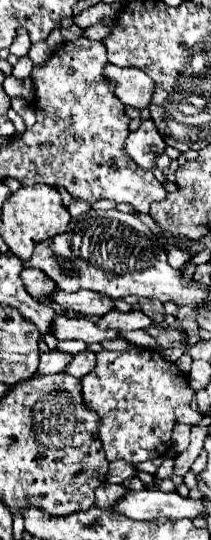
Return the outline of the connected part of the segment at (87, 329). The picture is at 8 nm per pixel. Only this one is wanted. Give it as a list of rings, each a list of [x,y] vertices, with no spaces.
[[[57,315],[51,323],[51,335],[55,335],[59,341],[77,339],[77,341],[91,345],[91,343],[115,339],[117,331],[109,331],[109,329],[103,331],[87,317],[73,317],[71,319],[71,317],[65,317],[65,315]]]

